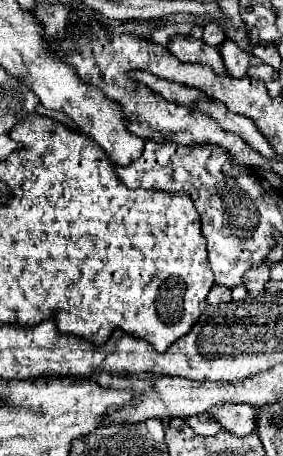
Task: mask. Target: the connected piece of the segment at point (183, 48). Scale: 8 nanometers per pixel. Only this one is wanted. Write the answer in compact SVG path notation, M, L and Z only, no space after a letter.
M175 35L169 41L169 51L185 63L203 63L209 65L215 73L225 73L223 59L217 47L205 45L201 39L193 39L191 35Z

